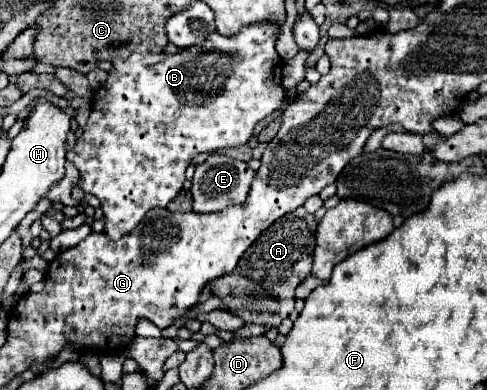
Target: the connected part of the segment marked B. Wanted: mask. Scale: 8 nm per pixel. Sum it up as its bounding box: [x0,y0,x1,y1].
[66,23,286,241]

